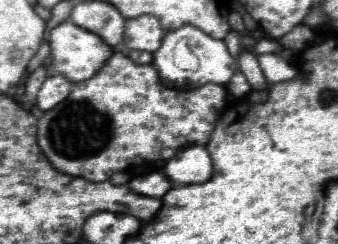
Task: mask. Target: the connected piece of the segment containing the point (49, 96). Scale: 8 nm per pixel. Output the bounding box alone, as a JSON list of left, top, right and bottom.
[37,76,71,112]

